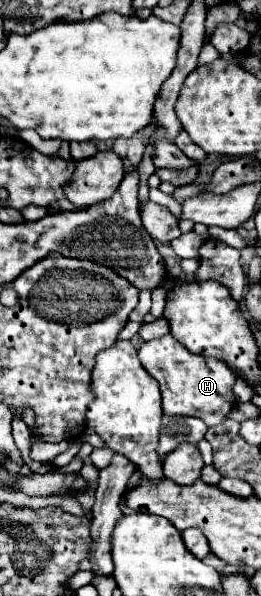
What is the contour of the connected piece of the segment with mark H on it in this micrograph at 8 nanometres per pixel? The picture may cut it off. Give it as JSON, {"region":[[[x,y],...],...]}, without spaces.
{"region":[[[166,334],[158,340],[144,342],[138,350],[142,366],[152,378],[160,384],[162,394],[162,412],[166,416],[196,416],[206,422],[206,426],[220,424],[230,410],[234,408],[232,386],[236,382],[234,372],[226,368],[220,360],[206,360],[186,350],[172,334]]]}

